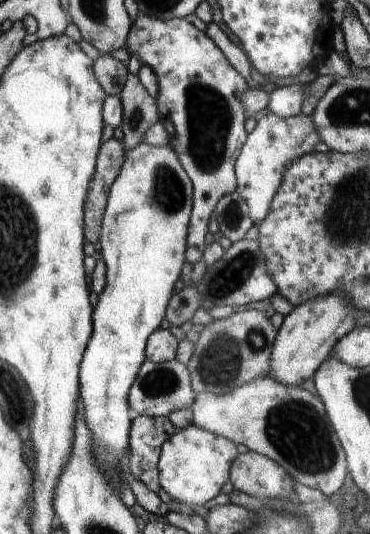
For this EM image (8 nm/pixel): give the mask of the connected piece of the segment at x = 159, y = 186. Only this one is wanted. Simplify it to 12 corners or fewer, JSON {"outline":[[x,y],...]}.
{"outline":[[126,150],[79,370],[100,470],[123,481],[129,389],[181,276],[194,189]]}

